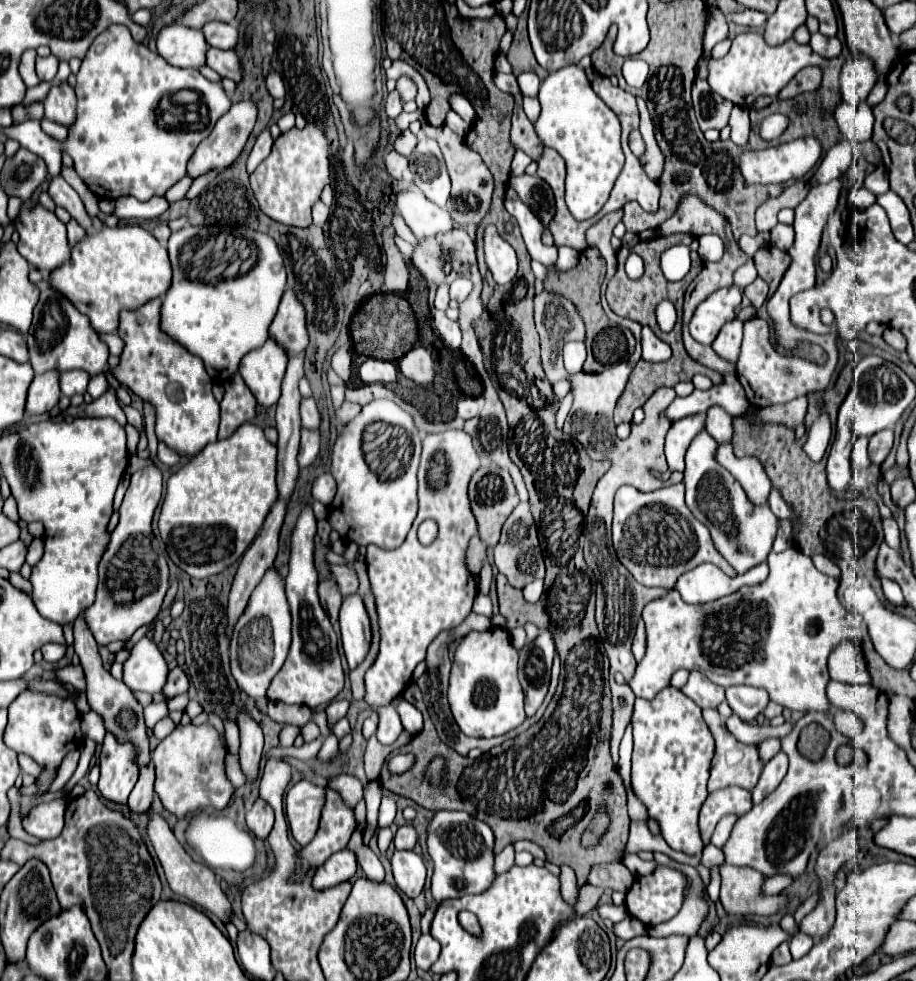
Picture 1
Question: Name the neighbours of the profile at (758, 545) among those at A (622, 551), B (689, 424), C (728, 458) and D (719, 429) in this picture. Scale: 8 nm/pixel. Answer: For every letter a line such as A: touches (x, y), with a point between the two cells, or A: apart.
A: touches (707, 530)
B: touches (687, 448)
C: touches (735, 479)
D: touches (710, 435)

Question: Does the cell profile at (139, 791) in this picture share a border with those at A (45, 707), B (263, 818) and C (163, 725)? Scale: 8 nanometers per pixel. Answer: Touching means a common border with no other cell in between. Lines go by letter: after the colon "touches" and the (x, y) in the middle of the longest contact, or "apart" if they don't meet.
A: apart
B: apart
C: apart

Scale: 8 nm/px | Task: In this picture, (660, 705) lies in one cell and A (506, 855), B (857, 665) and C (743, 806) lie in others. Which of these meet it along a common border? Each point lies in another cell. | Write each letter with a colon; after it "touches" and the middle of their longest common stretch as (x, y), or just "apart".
A: apart
B: apart
C: touches (698, 820)

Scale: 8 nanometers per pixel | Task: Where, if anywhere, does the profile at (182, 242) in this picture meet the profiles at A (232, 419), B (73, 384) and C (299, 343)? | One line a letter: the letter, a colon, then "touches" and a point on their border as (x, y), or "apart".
A: touches (231, 377)
B: apart
C: touches (275, 314)

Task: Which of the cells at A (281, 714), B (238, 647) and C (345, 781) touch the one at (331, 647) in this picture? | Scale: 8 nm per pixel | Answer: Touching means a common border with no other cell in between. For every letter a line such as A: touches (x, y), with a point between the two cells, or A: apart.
A: touches (290, 703)
B: touches (290, 636)
C: apart

